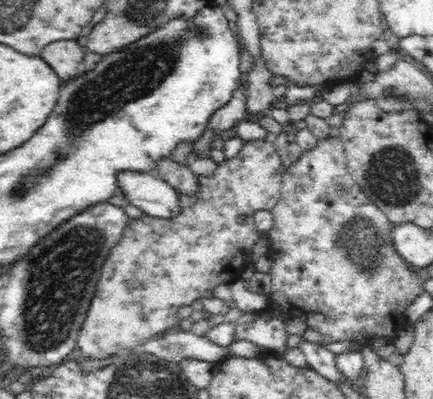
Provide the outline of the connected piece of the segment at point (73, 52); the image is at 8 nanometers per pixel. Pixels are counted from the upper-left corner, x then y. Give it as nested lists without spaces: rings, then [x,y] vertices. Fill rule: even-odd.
[[[62,40],[45,46],[40,56],[58,74],[58,78],[66,80],[80,74],[78,66],[83,61],[85,53],[86,51],[78,41]]]

